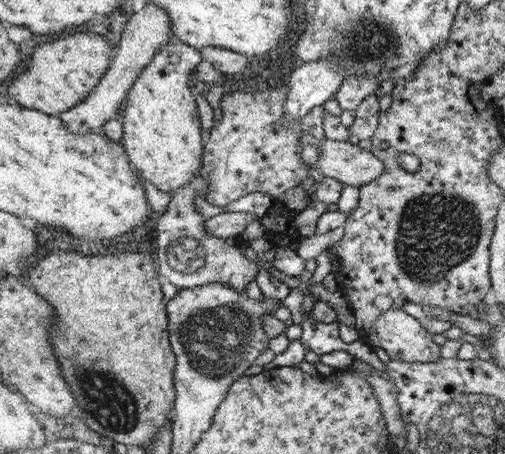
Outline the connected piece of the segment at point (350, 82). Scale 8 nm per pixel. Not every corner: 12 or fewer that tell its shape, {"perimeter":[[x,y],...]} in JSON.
{"perimeter":[[349,76],[332,97],[338,113],[378,92],[376,77]]}

